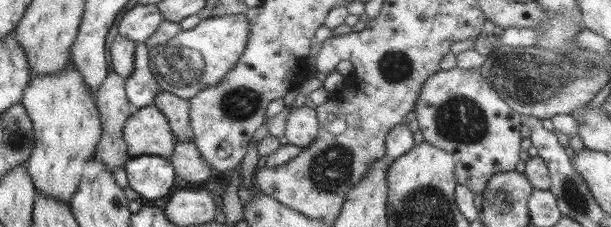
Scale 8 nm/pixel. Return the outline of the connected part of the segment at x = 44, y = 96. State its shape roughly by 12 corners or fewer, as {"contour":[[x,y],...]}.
{"contour":[[71,60],[23,98],[39,193],[69,204],[103,137]]}

